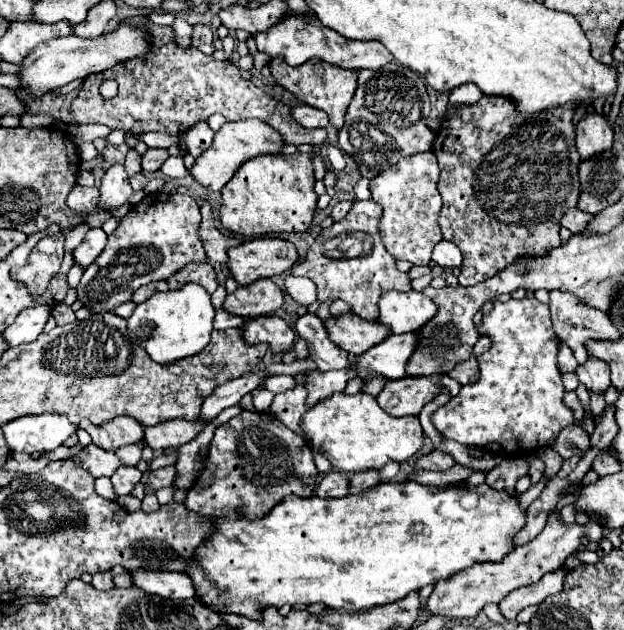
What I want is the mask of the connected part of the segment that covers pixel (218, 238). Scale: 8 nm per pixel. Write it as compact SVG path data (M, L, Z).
M208 203L202 205L202 223L200 223L200 237L206 249L206 257L210 263L220 263L226 265L228 261L228 249L238 245L240 239L228 237L224 233L220 233L214 227L214 219L212 219L212 209Z

